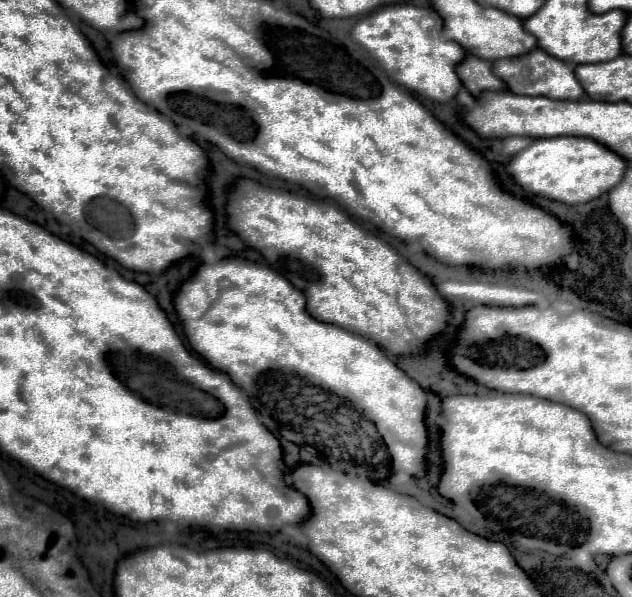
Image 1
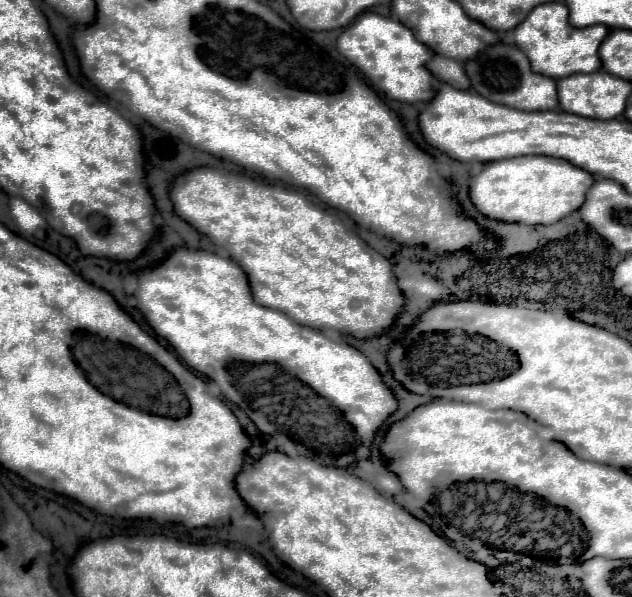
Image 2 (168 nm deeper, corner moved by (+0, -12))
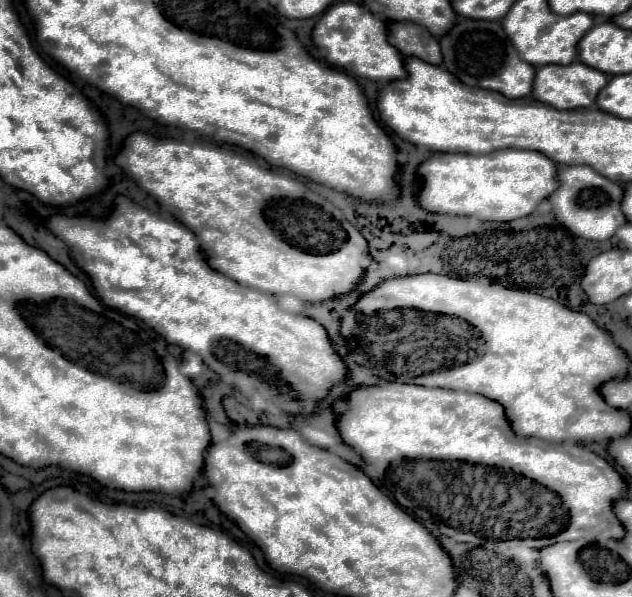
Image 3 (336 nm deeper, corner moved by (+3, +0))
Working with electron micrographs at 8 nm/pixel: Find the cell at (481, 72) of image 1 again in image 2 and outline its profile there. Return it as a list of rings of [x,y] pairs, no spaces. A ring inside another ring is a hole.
[[[436,54],[430,62],[428,62],[428,68],[432,70],[432,74],[444,82],[444,84],[450,84],[454,88],[464,88],[464,90],[470,90],[468,88],[468,76],[464,76],[464,66],[456,60],[448,60],[440,54]]]

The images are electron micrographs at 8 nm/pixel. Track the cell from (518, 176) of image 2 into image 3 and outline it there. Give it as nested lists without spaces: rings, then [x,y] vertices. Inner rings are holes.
[[[509,148],[483,156],[437,152],[421,162],[417,172],[423,178],[423,186],[415,202],[425,212],[475,216],[491,222],[509,222],[531,214],[557,188],[555,164],[547,156],[531,150]]]

